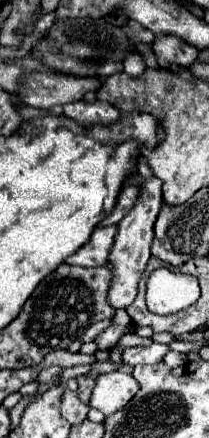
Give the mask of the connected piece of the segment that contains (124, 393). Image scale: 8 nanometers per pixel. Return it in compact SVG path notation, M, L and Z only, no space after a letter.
M119 369L113 373L103 373L95 377L95 389L89 405L103 411L105 415L111 415L113 411L121 409L137 391L139 383L133 379L133 375Z

